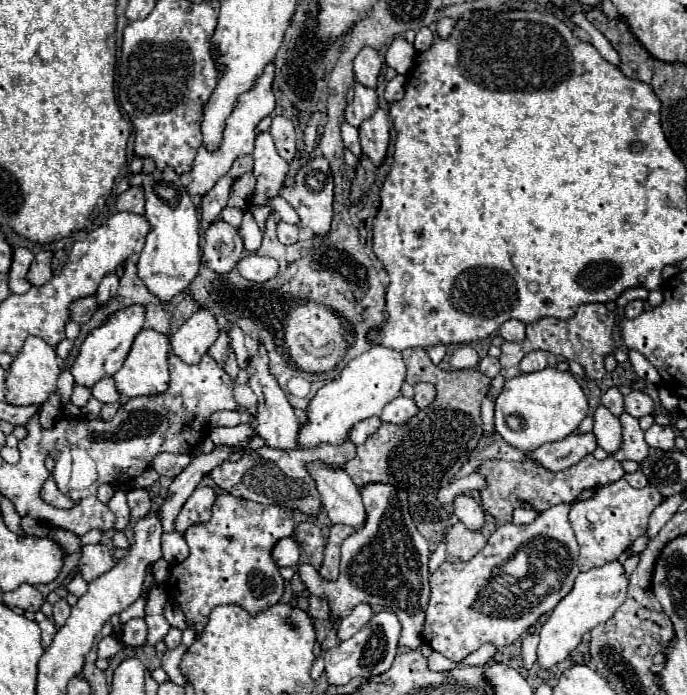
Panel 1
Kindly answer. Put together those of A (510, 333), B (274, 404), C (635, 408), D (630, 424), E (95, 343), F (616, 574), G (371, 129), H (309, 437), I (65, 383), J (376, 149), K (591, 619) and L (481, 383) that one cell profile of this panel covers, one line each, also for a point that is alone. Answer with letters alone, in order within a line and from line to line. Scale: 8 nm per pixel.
A
B
C
D
E
F K
G J
H
I
L

